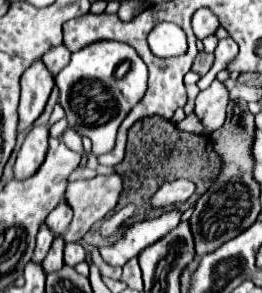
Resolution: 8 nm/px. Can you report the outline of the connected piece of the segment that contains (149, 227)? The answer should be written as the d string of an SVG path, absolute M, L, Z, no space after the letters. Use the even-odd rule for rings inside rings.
M172 210L172 212L162 214L160 218L134 224L132 228L126 230L122 240L118 240L112 246L100 248L104 262L110 266L122 268L132 258L136 258L144 248L148 248L148 244L156 244L156 240L160 240L160 236L166 236L168 232L172 232L172 228L176 228L176 224L180 224L180 216L182 214L178 210Z

